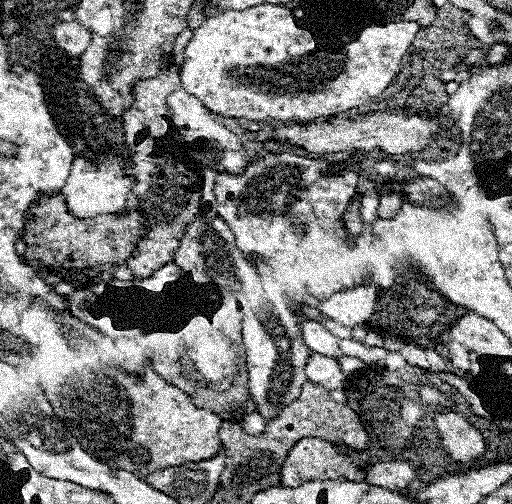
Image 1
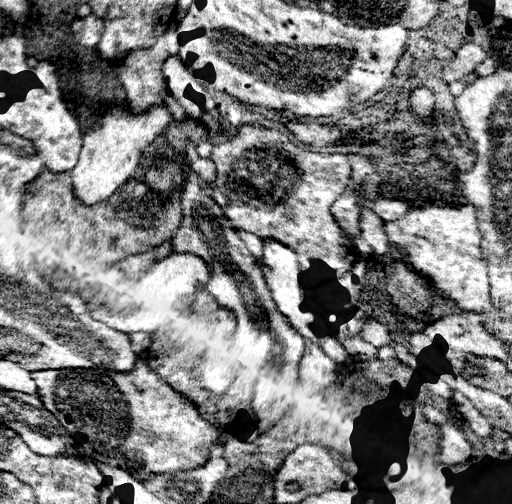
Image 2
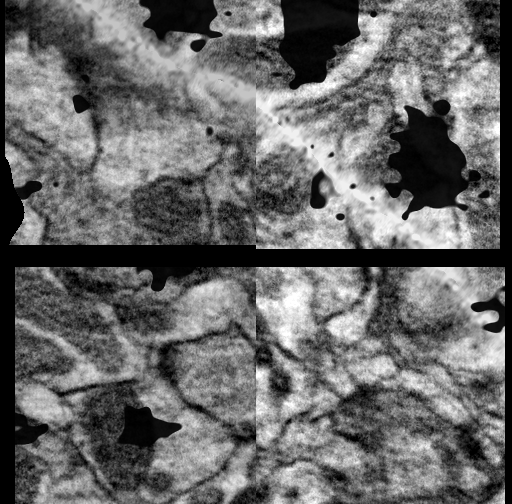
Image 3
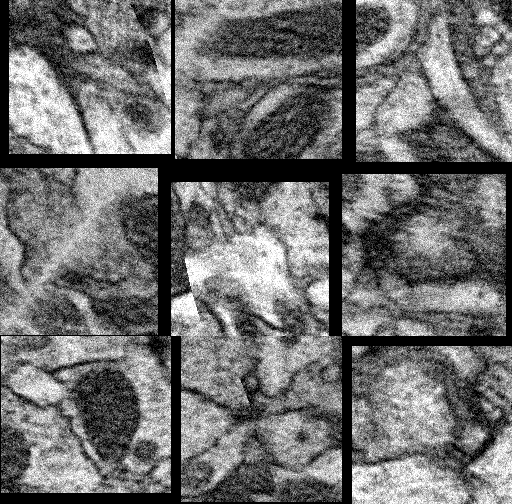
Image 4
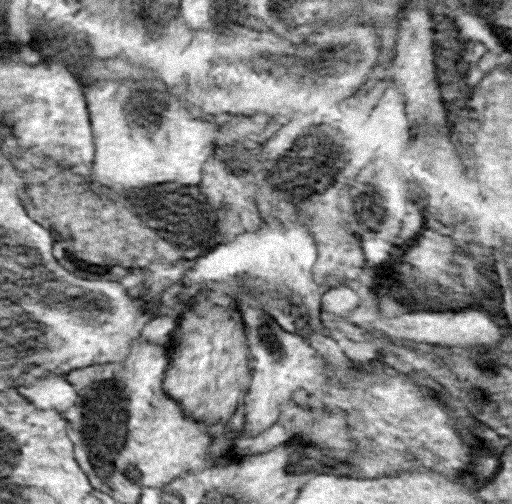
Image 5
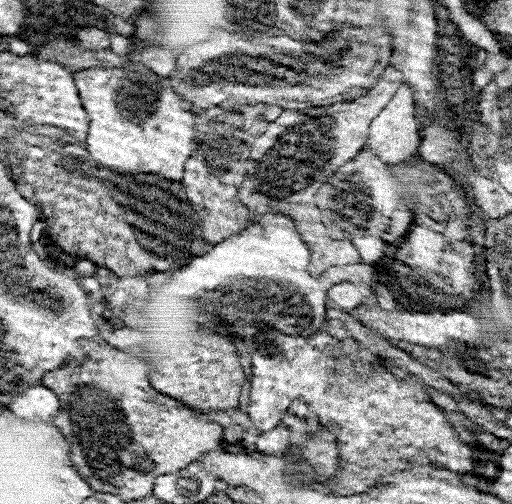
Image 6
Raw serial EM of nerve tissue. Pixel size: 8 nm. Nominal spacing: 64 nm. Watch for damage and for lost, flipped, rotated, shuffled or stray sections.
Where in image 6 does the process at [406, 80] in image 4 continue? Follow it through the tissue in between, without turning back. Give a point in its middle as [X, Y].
[395, 135]

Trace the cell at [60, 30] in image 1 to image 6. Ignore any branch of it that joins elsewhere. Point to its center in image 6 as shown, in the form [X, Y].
[89, 38]

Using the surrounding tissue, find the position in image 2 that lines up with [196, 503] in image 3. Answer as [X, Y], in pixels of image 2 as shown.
[175, 487]

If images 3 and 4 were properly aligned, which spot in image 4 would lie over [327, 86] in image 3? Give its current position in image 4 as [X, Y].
[364, 63]

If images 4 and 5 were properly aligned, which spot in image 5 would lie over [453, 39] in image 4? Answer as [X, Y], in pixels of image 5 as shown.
[437, 57]

